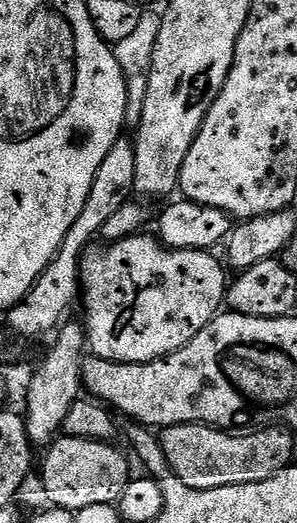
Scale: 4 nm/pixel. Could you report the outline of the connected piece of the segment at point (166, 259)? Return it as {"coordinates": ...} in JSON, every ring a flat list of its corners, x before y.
{"coordinates":[[130,236,109,245,94,244,86,250,81,258,79,290,83,295,83,302,85,298,85,318,83,317,83,325,87,346,96,357,106,358,112,362,154,362,156,358,166,358,171,352,182,350,199,332,203,332,203,328,208,322,212,322,217,317,227,298,226,267,223,265,223,262,223,267,221,267,220,260,215,256,216,253,208,250,170,250,164,242,158,240,156,237,141,237,145,236]]}

